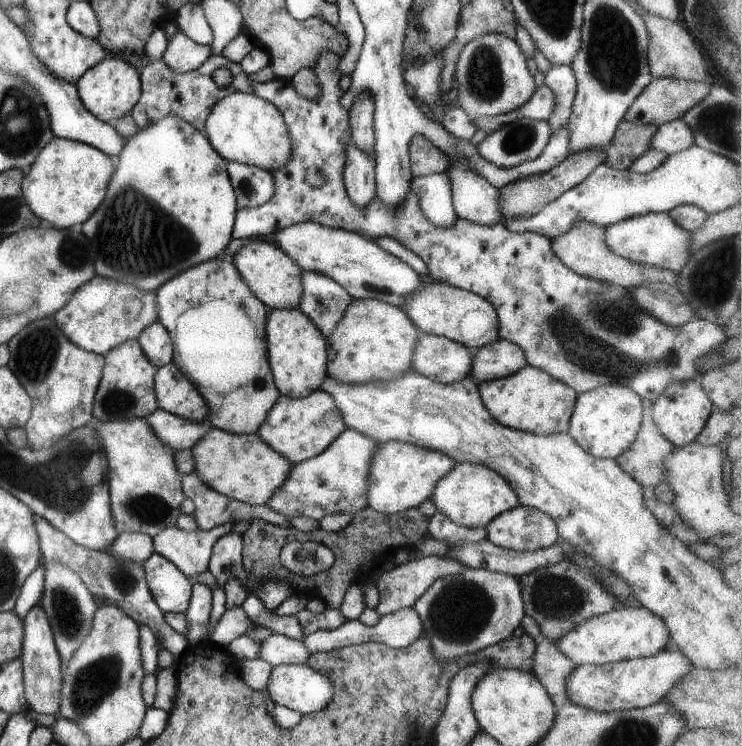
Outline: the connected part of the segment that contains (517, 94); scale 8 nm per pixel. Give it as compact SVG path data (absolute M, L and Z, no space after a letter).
M486 32L472 38L458 56L454 76L458 90L456 105L462 107L470 121L480 116L512 112L526 104L536 90L534 74L518 43L498 32Z

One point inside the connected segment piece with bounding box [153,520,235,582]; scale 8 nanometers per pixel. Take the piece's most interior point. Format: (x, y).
(190, 551)

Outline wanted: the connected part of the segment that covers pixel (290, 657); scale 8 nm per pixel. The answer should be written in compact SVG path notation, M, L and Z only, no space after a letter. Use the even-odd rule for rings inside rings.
M278 633L268 636L258 650L258 659L272 664L308 664L310 650L302 644L301 639L292 639Z

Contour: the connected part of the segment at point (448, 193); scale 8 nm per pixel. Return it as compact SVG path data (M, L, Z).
M448 172L413 176L411 188L420 200L422 214L436 228L452 228L457 214L452 202L452 182Z

